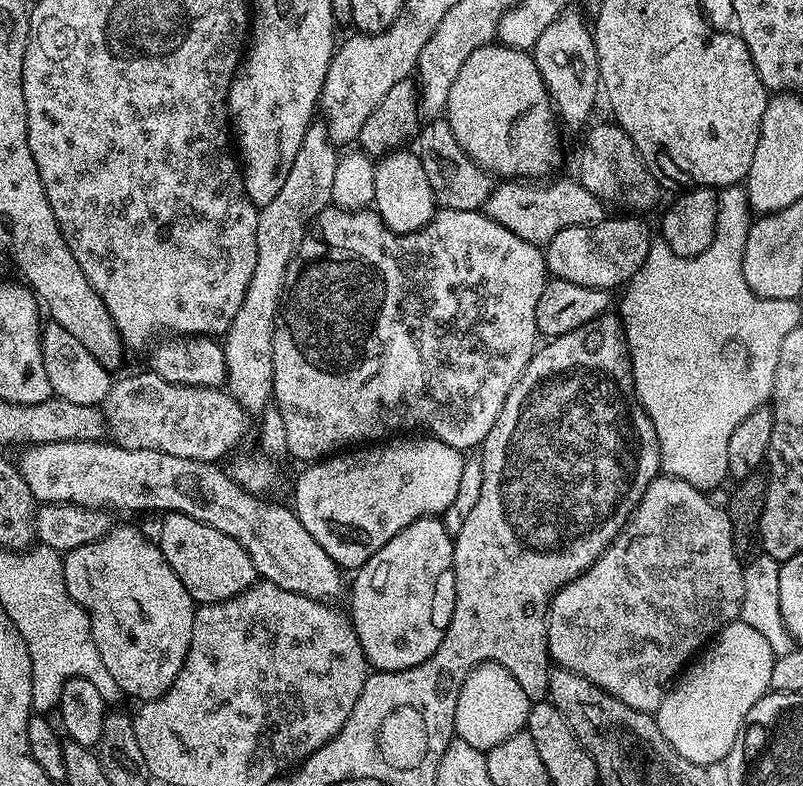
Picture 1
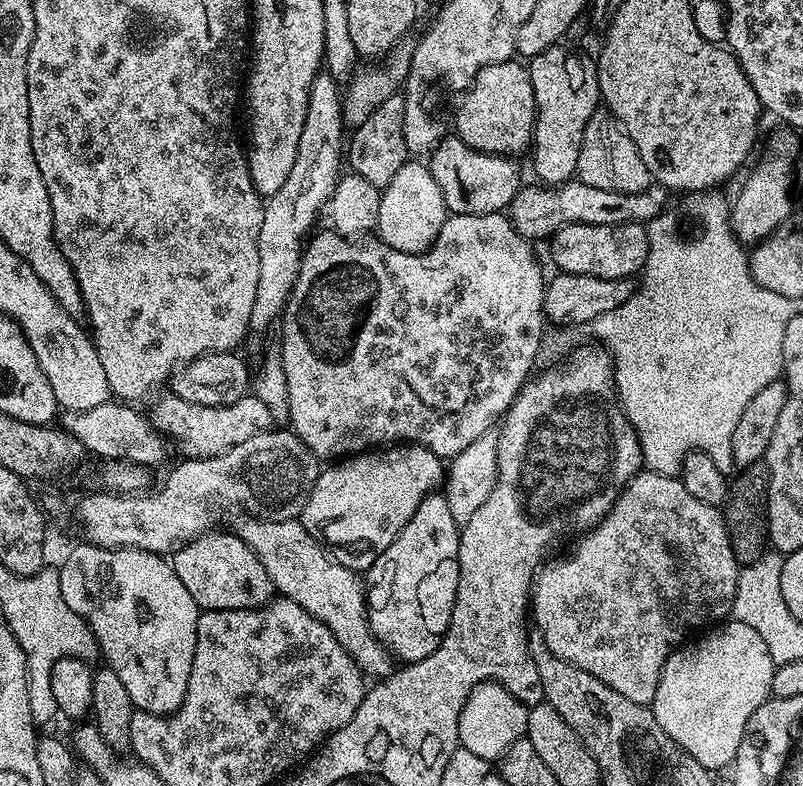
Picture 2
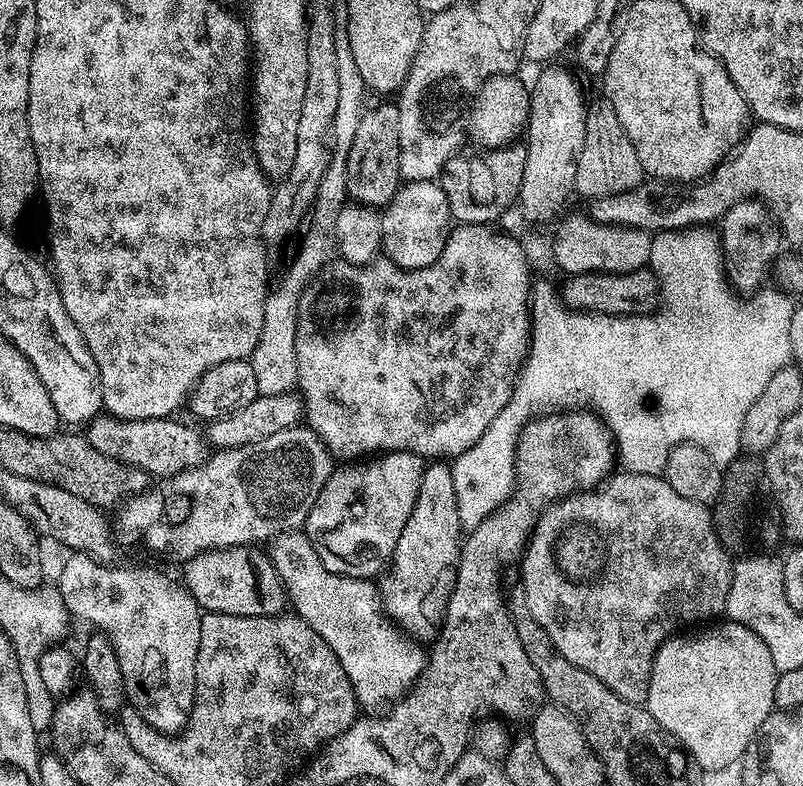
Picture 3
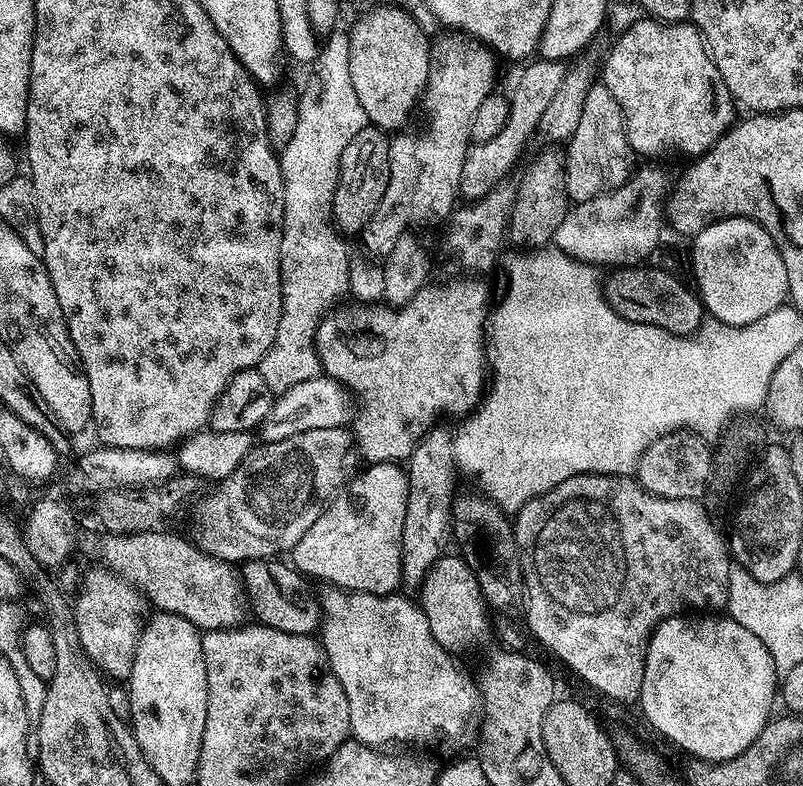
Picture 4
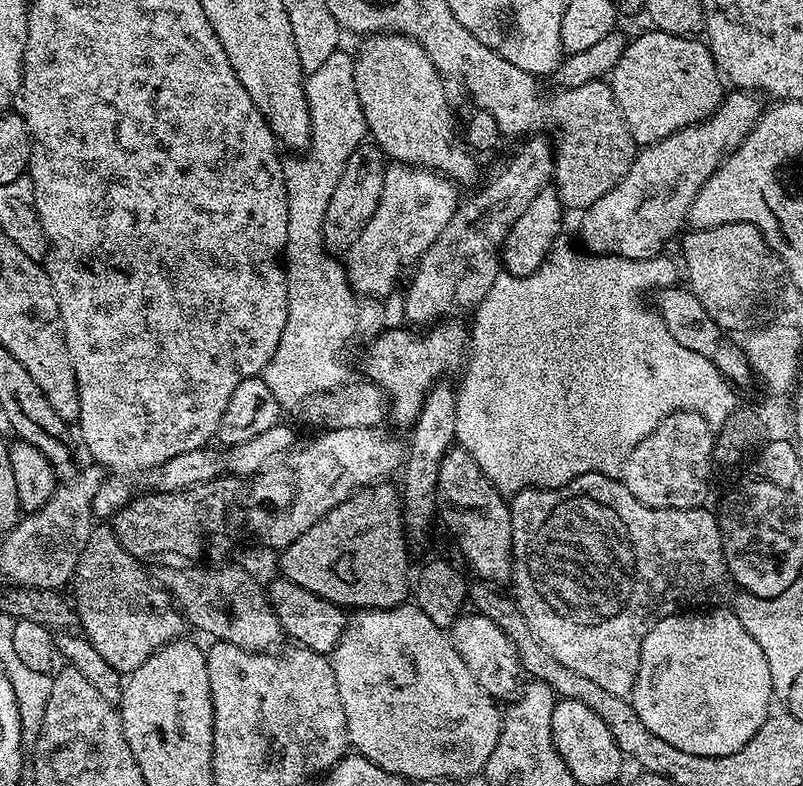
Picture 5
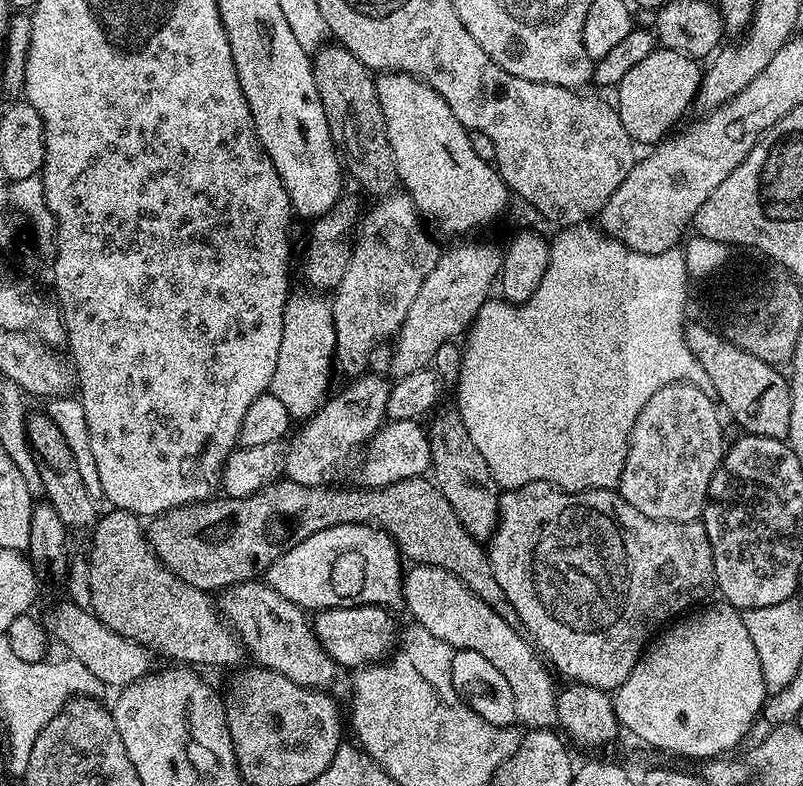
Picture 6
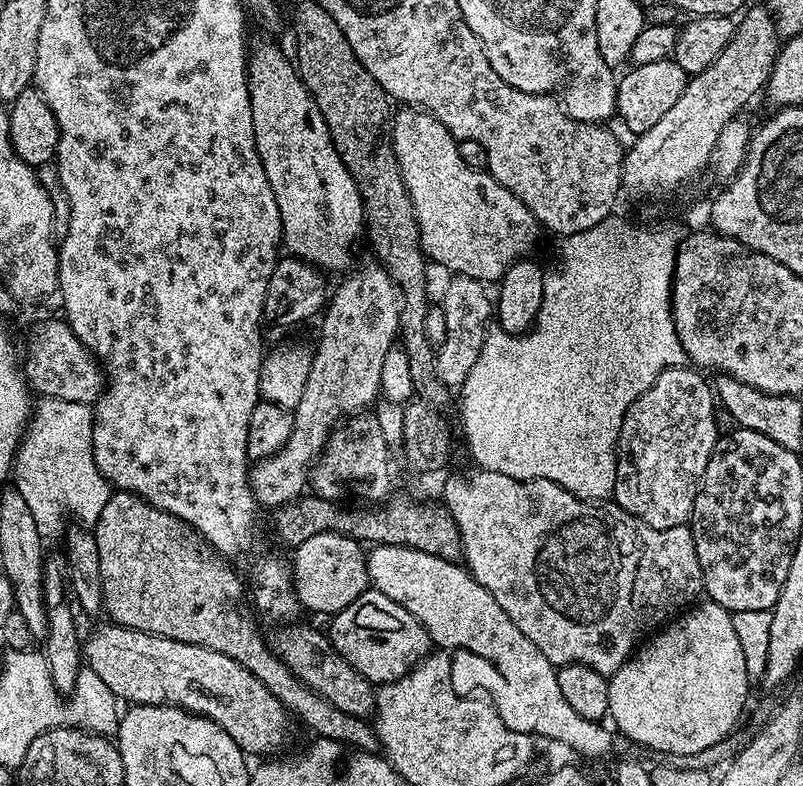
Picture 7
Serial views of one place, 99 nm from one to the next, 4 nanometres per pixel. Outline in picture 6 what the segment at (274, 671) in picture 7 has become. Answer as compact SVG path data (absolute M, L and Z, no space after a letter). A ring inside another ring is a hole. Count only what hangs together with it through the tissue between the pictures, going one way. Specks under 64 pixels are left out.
M108 510L97 519L90 543L87 603L90 611L110 630L138 642L149 653L173 656L176 659L173 661L184 666L239 665L239 660L245 659L243 644L222 619L213 597L177 580L153 554L141 517L132 512Z

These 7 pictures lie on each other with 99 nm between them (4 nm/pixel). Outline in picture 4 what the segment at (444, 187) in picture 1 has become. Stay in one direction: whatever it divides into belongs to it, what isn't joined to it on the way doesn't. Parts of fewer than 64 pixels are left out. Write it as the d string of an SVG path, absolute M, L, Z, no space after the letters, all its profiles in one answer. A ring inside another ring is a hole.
M536 58L521 68L524 69L512 88L512 96L510 95L512 109L506 118L506 126L502 126L502 130L498 130L494 138L473 143L468 149L460 179L460 196L465 201L478 201L497 191L495 188L507 178L508 171L519 162L528 139L534 134L537 135L542 113L545 112L546 106L550 106L558 86L562 86L565 65L561 61Z

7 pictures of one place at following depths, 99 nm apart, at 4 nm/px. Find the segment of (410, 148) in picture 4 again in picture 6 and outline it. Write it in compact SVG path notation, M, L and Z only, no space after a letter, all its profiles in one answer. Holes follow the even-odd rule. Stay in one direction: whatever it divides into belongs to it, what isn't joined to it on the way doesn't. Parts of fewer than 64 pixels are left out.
M403 191L381 196L373 204L376 205L363 213L355 229L346 274L342 274L342 282L330 296L336 335L334 364L348 378L360 376L369 367L368 355L376 344L391 341L397 335L422 282L442 253L428 237L429 229L415 202Z

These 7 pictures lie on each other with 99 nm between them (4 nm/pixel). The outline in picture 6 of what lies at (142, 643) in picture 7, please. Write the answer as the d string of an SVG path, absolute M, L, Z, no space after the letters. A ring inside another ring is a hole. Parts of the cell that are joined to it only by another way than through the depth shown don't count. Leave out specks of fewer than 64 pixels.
M56 604L48 620L46 619L46 627L51 639L55 643L57 640L68 651L65 653L71 659L82 662L82 666L86 666L86 670L90 670L90 674L94 674L94 678L98 678L101 685L108 687L109 684L113 690L126 688L135 680L149 675L153 667L151 666L153 657L147 648L110 630L87 607L79 608L76 604Z

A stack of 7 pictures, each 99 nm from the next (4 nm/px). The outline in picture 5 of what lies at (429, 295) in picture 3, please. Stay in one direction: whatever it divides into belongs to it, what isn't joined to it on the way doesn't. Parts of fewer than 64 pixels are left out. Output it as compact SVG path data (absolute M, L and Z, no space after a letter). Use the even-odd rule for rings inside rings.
M448 318L433 323L427 330L413 330L408 326L385 328L380 332L381 336L365 350L364 372L368 375L365 377L383 388L390 397L390 420L398 427L411 429L433 384L443 381L451 368L461 367L462 353L469 343L470 332L458 321Z

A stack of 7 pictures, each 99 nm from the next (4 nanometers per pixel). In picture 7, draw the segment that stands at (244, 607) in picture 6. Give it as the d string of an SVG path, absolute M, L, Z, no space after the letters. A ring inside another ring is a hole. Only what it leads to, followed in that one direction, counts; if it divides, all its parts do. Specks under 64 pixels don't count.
M288 622L276 632L276 637L271 637L270 643L276 657L282 662L286 662L289 668L298 679L310 690L314 690L322 698L334 702L338 710L342 710L348 716L371 717L376 711L377 689L350 662L338 654L338 650L332 645L331 640L323 631L311 628L308 624L301 622Z

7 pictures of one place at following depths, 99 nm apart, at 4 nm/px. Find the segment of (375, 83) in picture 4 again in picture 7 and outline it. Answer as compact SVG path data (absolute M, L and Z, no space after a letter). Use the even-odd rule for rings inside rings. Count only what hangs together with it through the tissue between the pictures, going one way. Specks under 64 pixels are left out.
M411 106L399 110L401 112L397 111L390 120L391 144L420 227L421 250L433 265L441 264L448 274L469 276L481 282L499 281L515 260L531 253L528 251L536 244L536 217L517 196L503 188L491 172L471 168L462 162L456 137L442 126L442 122L434 119L431 112Z

